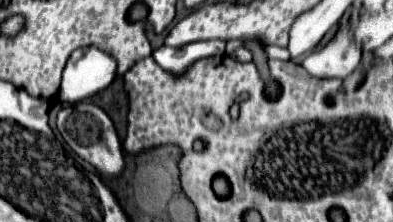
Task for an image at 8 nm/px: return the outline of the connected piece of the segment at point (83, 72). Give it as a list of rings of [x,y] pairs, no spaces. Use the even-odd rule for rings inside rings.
[[[95,46],[77,48],[63,70],[61,96],[73,96],[75,100],[85,100],[101,90],[105,90],[117,72],[117,62],[109,52]]]

